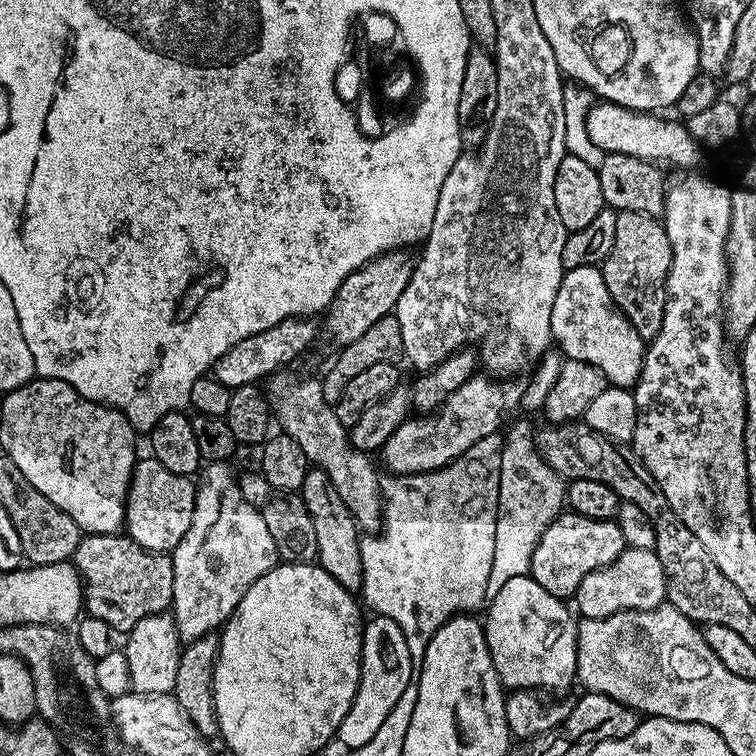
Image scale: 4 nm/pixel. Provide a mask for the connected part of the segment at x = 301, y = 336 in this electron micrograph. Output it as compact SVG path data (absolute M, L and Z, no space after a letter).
M292 316L278 322L278 326L270 326L270 330L262 330L262 334L250 334L250 338L242 338L238 346L230 346L230 350L226 350L226 354L222 354L222 358L218 358L212 365L211 375L222 382L222 386L230 389L259 385L284 370L287 364L294 363L315 342L316 336L318 340L318 324L315 319Z

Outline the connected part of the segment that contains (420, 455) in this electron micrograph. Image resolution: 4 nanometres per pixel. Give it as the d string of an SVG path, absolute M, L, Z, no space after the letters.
M559 351L545 352L538 367L527 377L529 380L524 392L516 382L493 378L488 374L473 374L465 384L458 386L458 390L454 390L448 401L435 412L404 420L402 426L398 426L398 430L394 430L390 438L386 438L382 457L384 456L384 464L388 467L387 471L398 476L413 476L453 464L462 454L466 454L466 450L470 450L470 446L474 446L474 442L497 435L501 431L500 423L503 422L504 415L514 411L523 396L526 407L543 409L546 394L550 394L550 386L554 386L554 381L558 378L561 363L562 356Z

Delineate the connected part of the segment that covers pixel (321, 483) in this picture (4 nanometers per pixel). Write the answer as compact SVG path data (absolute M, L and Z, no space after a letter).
M312 466L306 474L306 482L302 482L299 493L306 502L306 510L310 510L310 522L314 522L314 534L318 534L318 550L316 560L321 568L353 594L360 592L362 586L362 554L360 541L362 533L356 526L356 520L346 510L346 502L338 495L334 482L326 475L326 470Z

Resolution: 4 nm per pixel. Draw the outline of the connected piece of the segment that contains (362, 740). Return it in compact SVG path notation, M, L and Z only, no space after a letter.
M373 615L364 626L362 650L360 651L360 681L354 694L354 702L342 718L335 739L341 740L348 750L366 746L374 734L382 727L382 722L390 718L390 710L401 707L404 695L409 695L414 684L414 658L410 646L406 646L406 634L398 622L385 616Z

